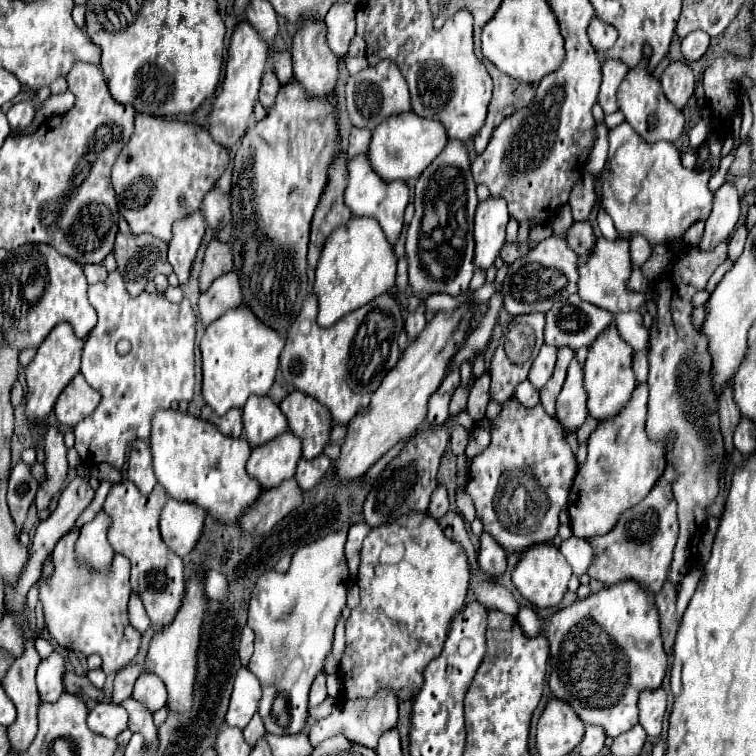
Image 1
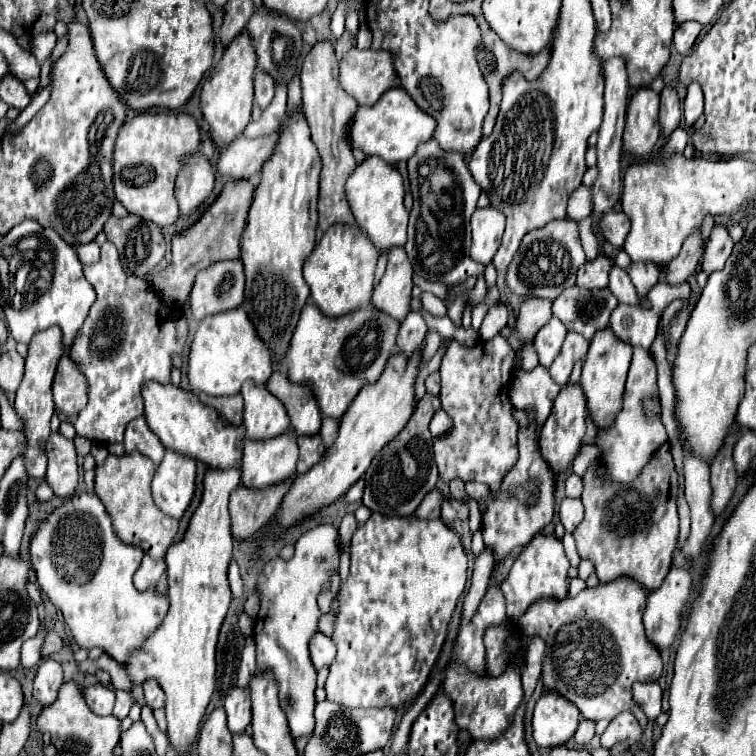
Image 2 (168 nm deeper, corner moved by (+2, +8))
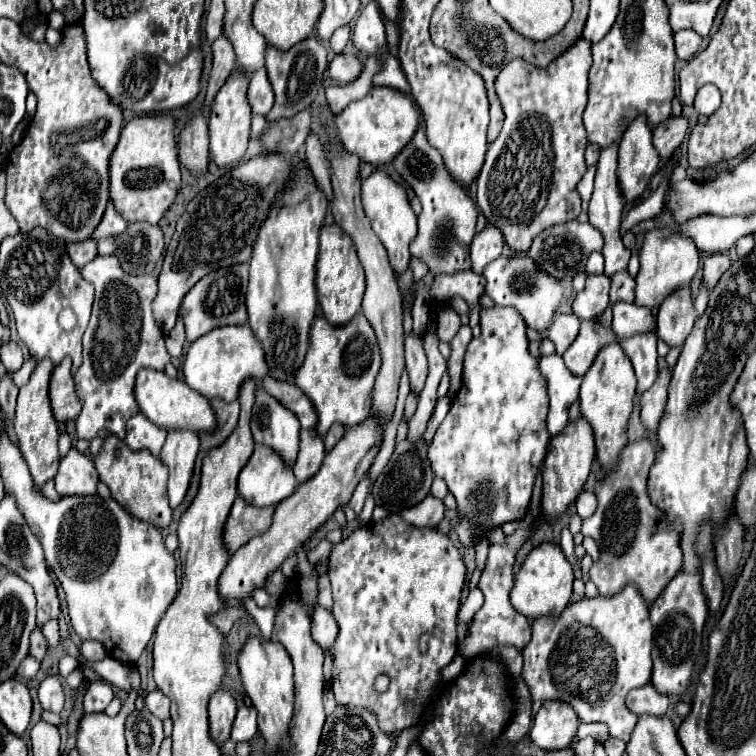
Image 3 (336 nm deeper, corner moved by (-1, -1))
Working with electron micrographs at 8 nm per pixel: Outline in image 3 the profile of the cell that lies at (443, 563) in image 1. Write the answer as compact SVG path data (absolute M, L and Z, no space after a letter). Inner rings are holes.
M398 514L372 522L342 538L330 554L328 576L332 582L334 616L340 628L334 648L332 692L340 706L370 708L386 734L400 732L418 722L424 706L440 688L442 670L456 654L456 614L466 580L466 564L450 538L436 528L414 528ZM376 676L388 676L390 686L382 696L372 692Z

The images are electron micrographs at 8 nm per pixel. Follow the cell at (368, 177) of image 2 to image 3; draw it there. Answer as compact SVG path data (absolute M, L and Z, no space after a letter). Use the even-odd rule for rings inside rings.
M374 170L364 182L362 182L362 204L364 212L372 224L374 234L380 238L388 252L388 260L396 274L402 274L410 264L410 244L416 236L416 216L410 208L408 196L400 184L396 184L386 172Z

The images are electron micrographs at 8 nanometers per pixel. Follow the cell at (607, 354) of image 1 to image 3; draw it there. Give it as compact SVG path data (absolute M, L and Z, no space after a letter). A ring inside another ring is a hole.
M612 342L600 350L594 364L582 378L580 386L580 412L594 430L596 456L606 470L614 466L618 452L626 446L626 422L634 408L634 392L636 392L636 380L632 364L628 356L622 352L620 344Z

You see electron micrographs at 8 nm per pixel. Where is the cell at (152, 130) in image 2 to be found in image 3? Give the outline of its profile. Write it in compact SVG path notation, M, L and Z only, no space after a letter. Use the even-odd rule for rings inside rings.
M170 114L134 116L120 132L118 146L110 158L110 200L128 222L148 222L158 226L164 214L176 204L182 190L180 164L176 156L176 120Z

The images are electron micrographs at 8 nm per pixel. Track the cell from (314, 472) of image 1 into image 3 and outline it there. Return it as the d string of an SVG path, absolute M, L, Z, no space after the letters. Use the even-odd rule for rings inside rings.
M300 432L300 452L298 458L294 462L294 476L298 482L306 482L308 478L312 478L320 464L324 460L324 442L322 436L318 436L318 432Z

